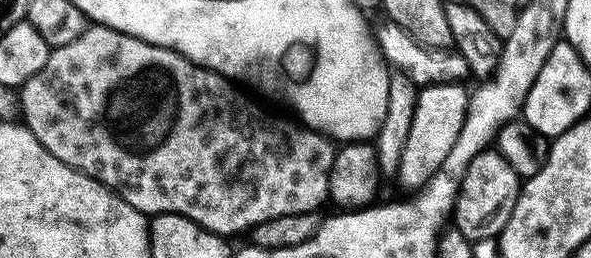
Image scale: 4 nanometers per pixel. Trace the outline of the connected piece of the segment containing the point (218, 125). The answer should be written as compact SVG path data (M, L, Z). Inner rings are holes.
M89 25L86 26L83 34L75 41L71 41L71 45L52 48L47 57L47 65L43 65L43 69L39 69L39 73L35 73L35 77L31 77L26 83L21 84L19 109L29 132L52 155L59 157L59 161L71 165L77 171L83 172L84 175L97 179L110 191L121 195L123 201L127 201L132 207L142 211L146 217L182 215L195 221L201 227L215 232L216 235L230 237L229 235L237 235L240 231L248 232L250 229L257 228L269 219L310 214L323 201L326 202L330 169L336 155L334 142L328 136L313 131L296 120L289 121L251 103L245 96L237 95L236 89L238 90L224 75L217 71L208 71L207 68L193 63L186 55L181 55L169 47L148 43L133 35L116 31L113 27Z

